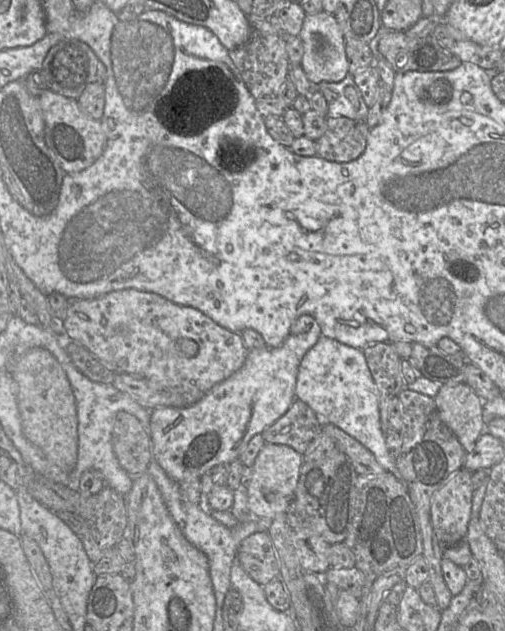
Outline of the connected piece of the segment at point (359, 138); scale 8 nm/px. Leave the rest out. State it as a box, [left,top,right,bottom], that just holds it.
[316,117,370,163]

